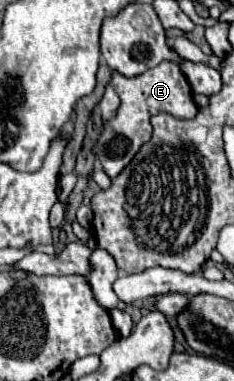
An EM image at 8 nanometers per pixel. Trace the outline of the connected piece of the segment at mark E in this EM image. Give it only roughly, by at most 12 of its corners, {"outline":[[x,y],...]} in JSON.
{"outline":[[168,60],[114,72],[116,116],[94,154],[118,176],[150,140],[152,116],[192,120],[186,76]]}

